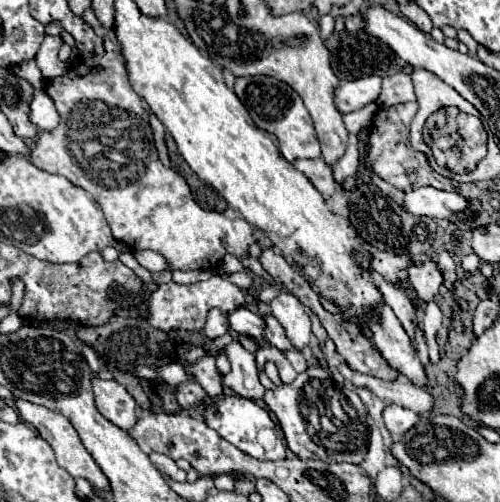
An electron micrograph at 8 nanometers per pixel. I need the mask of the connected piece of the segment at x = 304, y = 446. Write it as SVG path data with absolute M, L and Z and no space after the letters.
M310 367L300 373L293 384L279 384L275 390L265 390L263 402L277 416L289 450L293 454L297 454L299 458L315 458L315 460L323 460L323 462L329 460L327 450L317 446L309 438L305 422L299 414L299 394L301 394L303 384L307 380L329 378L330 373L321 367Z

